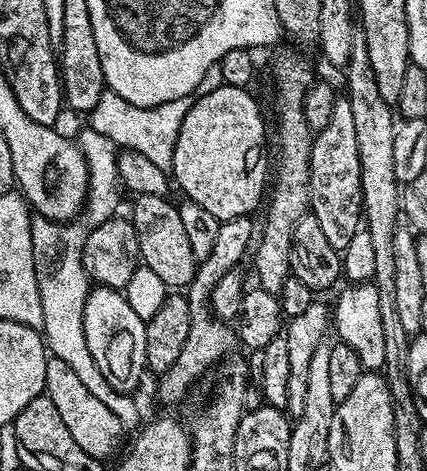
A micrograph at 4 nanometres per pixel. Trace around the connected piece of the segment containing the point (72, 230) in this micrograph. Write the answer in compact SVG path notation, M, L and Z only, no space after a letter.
M90 126L84 127L79 136L77 135L77 143L86 158L88 172L87 202L83 212L83 219L88 224L85 226L81 220L59 223L41 215L31 219L34 270L37 290L41 293L42 338L50 355L61 358L70 369L75 370L82 385L87 386L98 401L105 402L127 430L135 430L141 424L139 404L134 400L136 397L118 392L107 381L97 362L93 362L93 354L89 354L89 342L85 342L85 302L93 287L83 266L85 238L90 227L103 225L104 222L114 219L118 213L116 211L121 204L121 194L123 195L123 187L117 174L119 149L105 134L98 133Z

